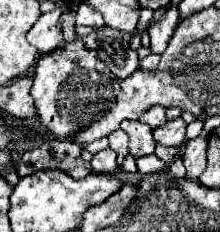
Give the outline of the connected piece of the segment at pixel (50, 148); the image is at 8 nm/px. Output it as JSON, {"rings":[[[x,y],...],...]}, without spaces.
{"rings":[[[43,139],[39,147],[25,151],[17,163],[17,175],[25,177],[39,169],[61,169],[73,179],[87,177],[91,163],[81,159],[81,147],[69,139]]]}

